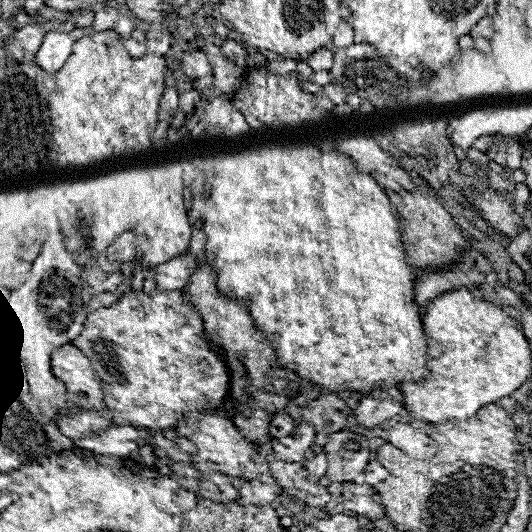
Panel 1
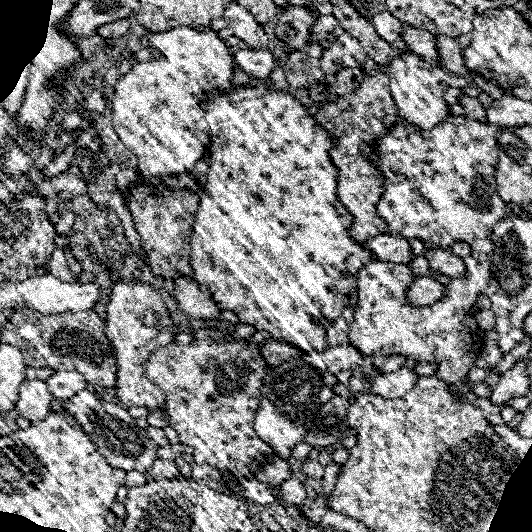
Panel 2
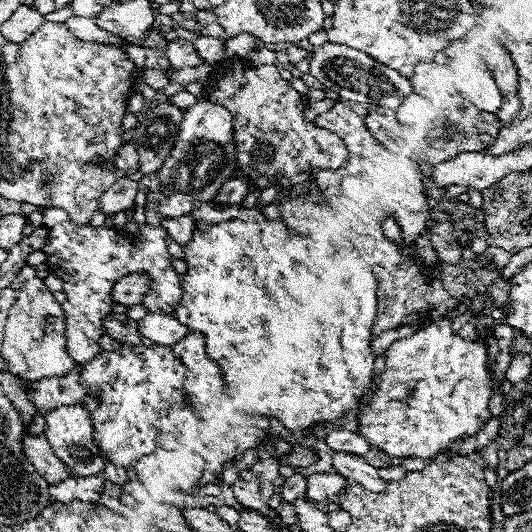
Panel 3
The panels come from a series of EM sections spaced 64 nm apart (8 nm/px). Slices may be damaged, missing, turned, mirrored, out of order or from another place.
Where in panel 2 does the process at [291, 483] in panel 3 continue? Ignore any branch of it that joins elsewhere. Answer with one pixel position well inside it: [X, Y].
[323, 25]

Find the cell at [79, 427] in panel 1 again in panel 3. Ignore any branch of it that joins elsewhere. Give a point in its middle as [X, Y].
[45, 461]

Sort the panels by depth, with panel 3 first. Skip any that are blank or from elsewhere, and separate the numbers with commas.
3, 2, 1

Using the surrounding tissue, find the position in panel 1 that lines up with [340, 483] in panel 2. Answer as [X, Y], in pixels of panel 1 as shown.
[159, 91]

